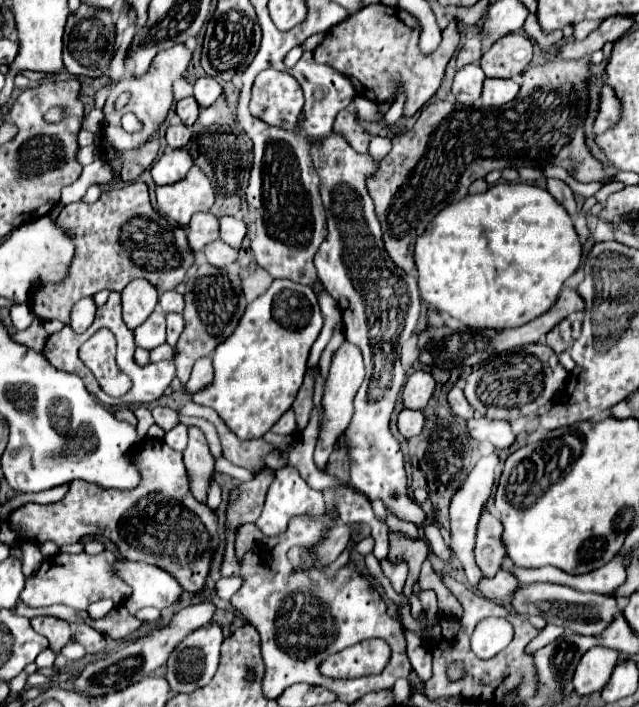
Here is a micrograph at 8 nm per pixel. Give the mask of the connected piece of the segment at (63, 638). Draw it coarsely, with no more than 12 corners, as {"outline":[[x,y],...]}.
{"outline":[[34,617],[34,631],[48,639],[52,651],[70,641],[70,623],[56,617]]}

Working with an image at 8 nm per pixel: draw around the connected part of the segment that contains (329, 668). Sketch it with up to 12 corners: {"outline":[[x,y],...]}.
{"outline":[[366,639],[320,663],[322,675],[353,679],[382,673],[390,647]]}

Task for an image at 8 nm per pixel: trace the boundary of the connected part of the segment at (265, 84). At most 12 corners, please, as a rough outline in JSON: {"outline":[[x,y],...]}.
{"outline":[[262,71],[250,113],[292,127],[302,109],[300,83],[284,71]]}

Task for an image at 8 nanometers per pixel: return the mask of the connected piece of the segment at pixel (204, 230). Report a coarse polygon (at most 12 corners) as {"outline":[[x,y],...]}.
{"outline":[[196,213],[186,227],[190,247],[198,253],[218,239],[218,219]]}

